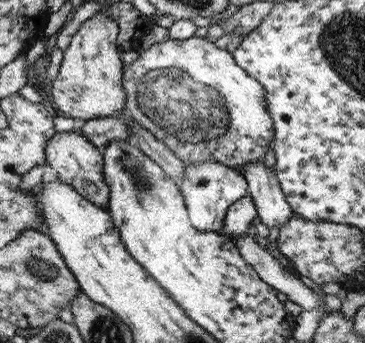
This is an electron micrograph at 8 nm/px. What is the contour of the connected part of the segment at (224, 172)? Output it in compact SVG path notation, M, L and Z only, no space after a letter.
M202 162L199 164L183 164L183 178L180 189L190 213L194 227L202 231L220 231L230 207L249 193L249 182L237 170L221 164L221 162Z

